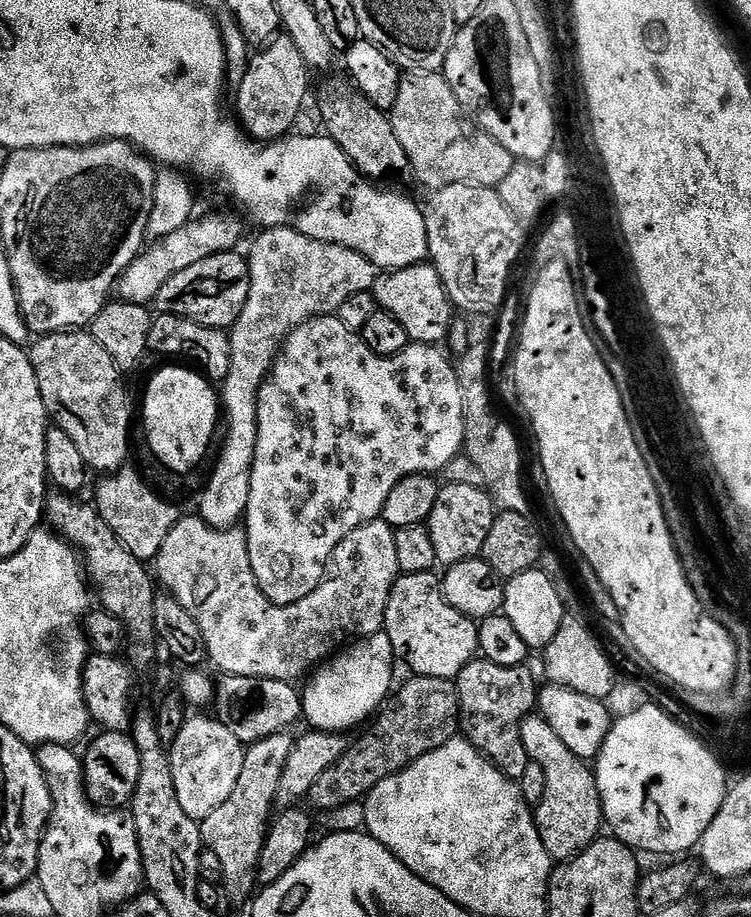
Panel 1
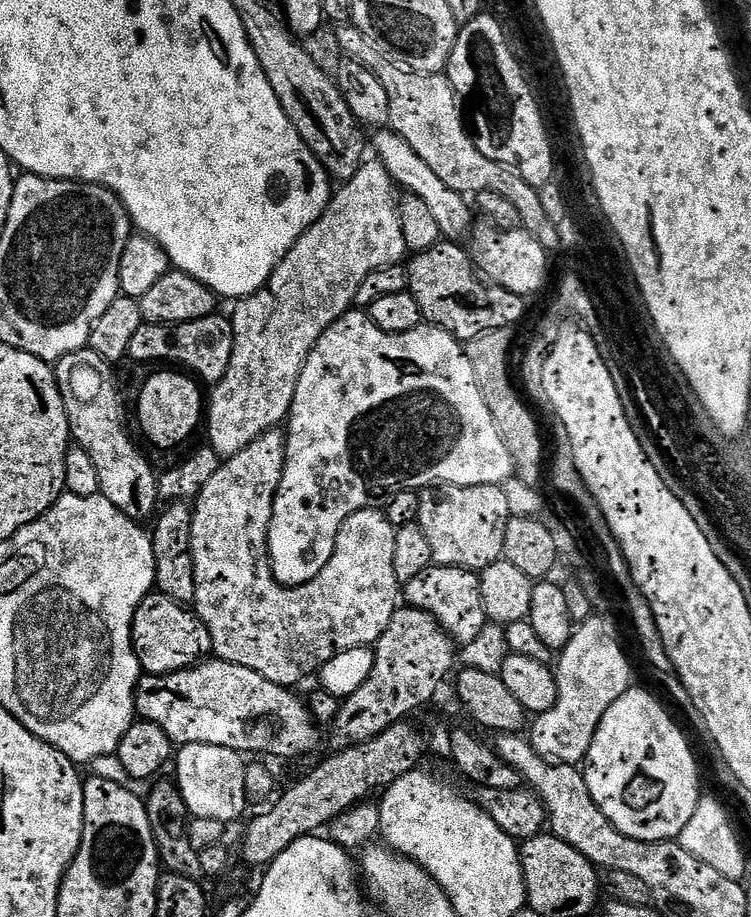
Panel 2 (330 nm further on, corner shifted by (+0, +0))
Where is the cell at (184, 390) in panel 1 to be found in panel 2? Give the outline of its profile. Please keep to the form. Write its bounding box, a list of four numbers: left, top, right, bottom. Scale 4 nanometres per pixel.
[136,370,206,448]

